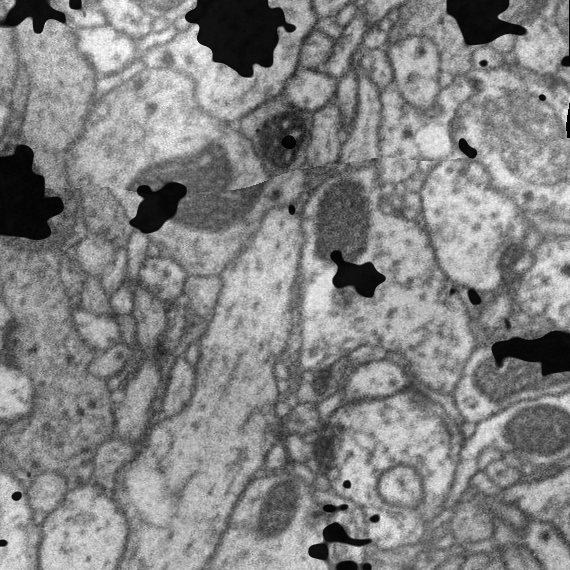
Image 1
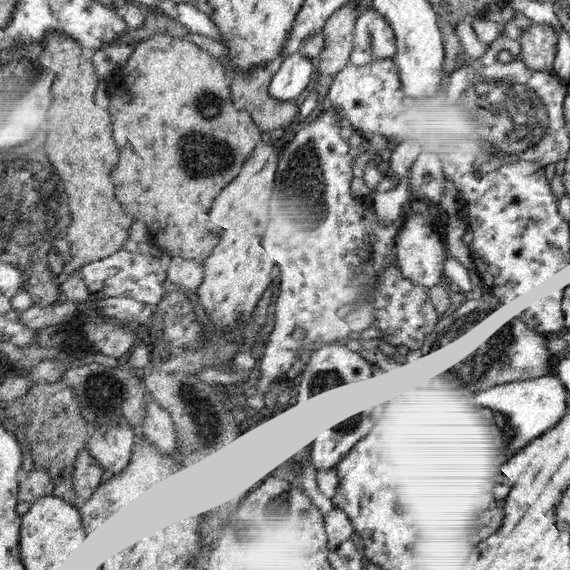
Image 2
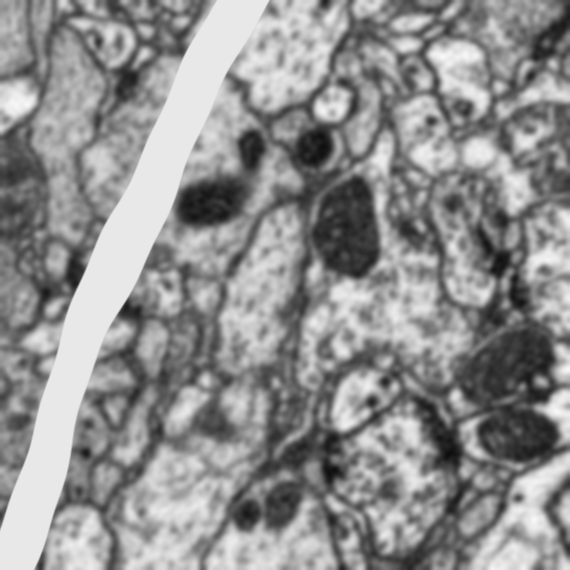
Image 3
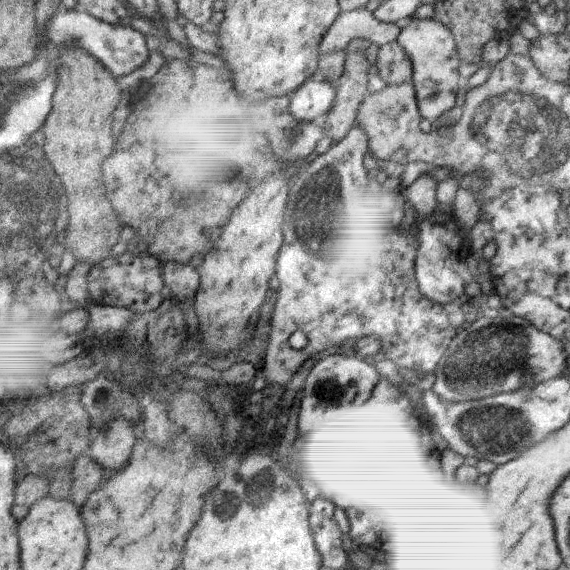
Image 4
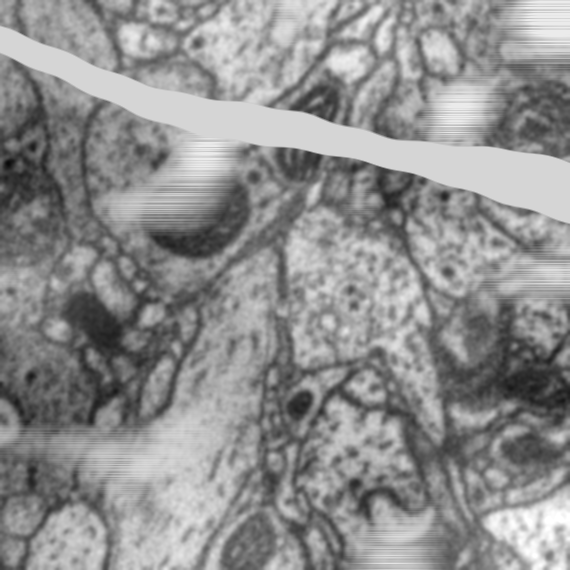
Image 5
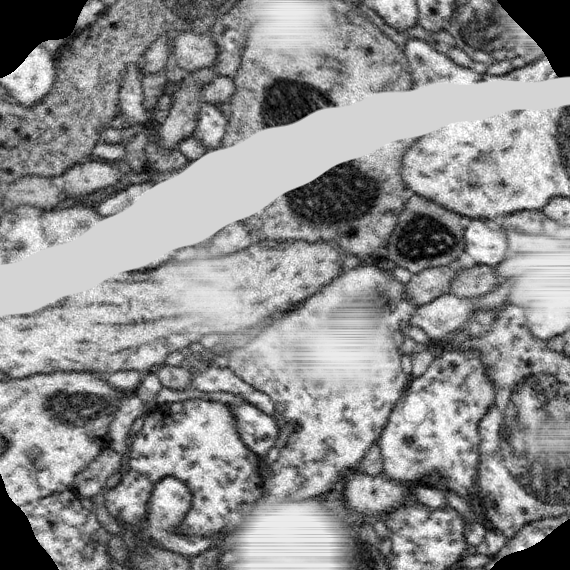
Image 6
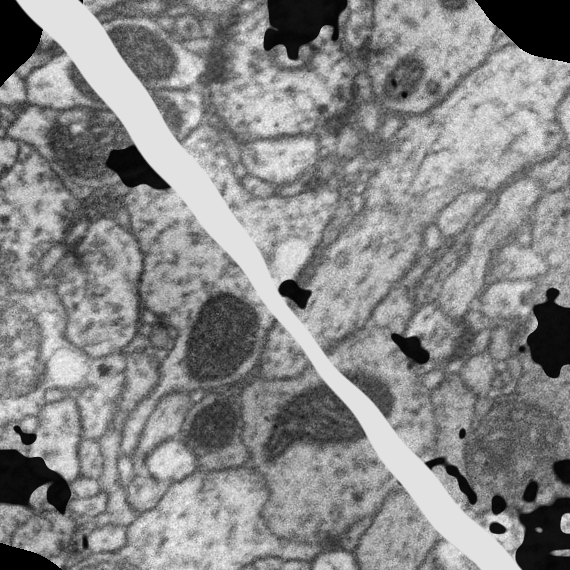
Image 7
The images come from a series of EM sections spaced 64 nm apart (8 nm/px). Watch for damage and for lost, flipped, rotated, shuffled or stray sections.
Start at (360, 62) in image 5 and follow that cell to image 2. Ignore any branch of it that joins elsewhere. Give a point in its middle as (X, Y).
(294, 75)

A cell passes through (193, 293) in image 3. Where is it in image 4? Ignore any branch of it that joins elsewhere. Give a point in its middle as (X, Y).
(184, 280)

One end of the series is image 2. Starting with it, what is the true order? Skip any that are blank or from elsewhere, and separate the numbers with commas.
2, 4, 3, 7, 1, 6, 5

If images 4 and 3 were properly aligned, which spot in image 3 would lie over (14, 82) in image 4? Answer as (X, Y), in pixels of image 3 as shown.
(8, 79)

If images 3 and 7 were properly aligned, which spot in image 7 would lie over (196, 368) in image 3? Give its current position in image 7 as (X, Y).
(433, 244)

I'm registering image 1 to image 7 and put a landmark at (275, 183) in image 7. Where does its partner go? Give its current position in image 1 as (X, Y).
(359, 360)

